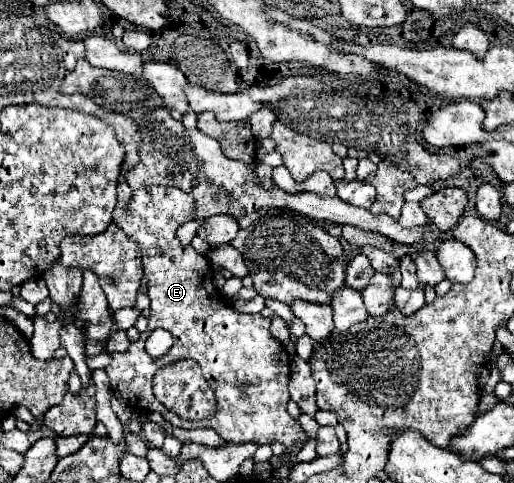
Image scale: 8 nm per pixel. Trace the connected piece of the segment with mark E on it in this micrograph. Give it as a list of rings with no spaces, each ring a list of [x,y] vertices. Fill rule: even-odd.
[[[140,187],[138,191],[132,193],[132,199],[128,201],[128,207],[120,207],[116,205],[112,217],[114,223],[128,235],[134,237],[140,247],[142,247],[142,259],[144,259],[144,275],[148,279],[148,297],[150,297],[150,317],[148,317],[148,331],[140,333],[140,339],[130,343],[130,347],[124,353],[112,353],[112,361],[110,365],[104,369],[108,379],[110,379],[110,387],[114,393],[118,393],[122,399],[126,399],[130,403],[130,407],[134,411],[158,411],[168,423],[172,423],[174,427],[182,427],[182,429],[198,429],[198,427],[210,427],[214,429],[224,441],[228,443],[246,443],[246,441],[258,441],[260,445],[264,443],[282,443],[284,447],[290,447],[294,443],[304,445],[308,441],[306,433],[302,431],[300,423],[294,421],[290,417],[290,413],[286,411],[286,403],[290,399],[288,393],[288,377],[290,377],[290,357],[284,349],[284,345],[276,339],[272,339],[270,335],[270,319],[262,317],[260,313],[240,313],[234,311],[230,303],[226,303],[220,295],[220,291],[214,285],[214,277],[212,277],[212,267],[210,261],[196,253],[192,245],[182,245],[176,237],[176,229],[186,223],[192,221],[196,215],[196,203],[194,197],[190,197],[190,193],[184,193],[182,189],[176,187]],[[162,327],[166,331],[170,331],[174,345],[170,347],[170,351],[160,357],[154,359],[146,353],[144,349],[144,341],[148,339],[148,335],[156,329]],[[176,359],[194,359],[200,363],[202,367],[202,375],[206,377],[206,381],[210,383],[210,387],[214,389],[216,395],[216,413],[212,417],[206,417],[202,421],[186,421],[182,417],[178,417],[176,413],[170,413],[152,393],[152,375],[156,373],[156,369],[176,361]]]

